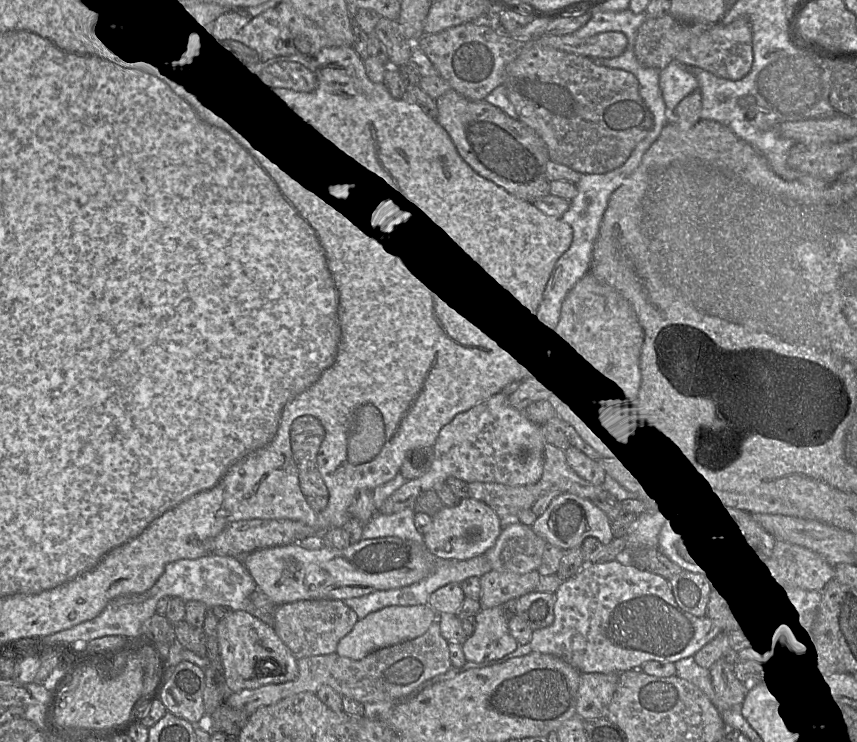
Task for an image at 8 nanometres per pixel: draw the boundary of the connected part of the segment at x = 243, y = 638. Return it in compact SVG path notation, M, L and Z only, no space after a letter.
M232 611L219 620L217 640L222 672L229 693L289 682L298 676L298 659L280 639L273 626L247 611Z

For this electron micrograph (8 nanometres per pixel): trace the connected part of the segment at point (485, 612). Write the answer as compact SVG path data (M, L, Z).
M502 606L482 609L475 616L474 633L462 644L469 662L483 662L505 657L518 647L511 636Z

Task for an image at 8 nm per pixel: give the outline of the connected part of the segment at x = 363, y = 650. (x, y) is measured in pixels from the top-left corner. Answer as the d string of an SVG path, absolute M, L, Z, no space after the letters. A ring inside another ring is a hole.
M429 605L389 606L369 613L338 643L336 653L353 660L361 660L380 648L394 645L423 635L438 619Z

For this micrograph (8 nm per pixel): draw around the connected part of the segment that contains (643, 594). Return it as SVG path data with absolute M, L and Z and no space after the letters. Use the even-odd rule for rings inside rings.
M611 561L598 564L587 564L576 574L564 580L554 594L554 622L546 628L534 630L529 644L532 651L556 656L571 665L581 674L622 673L632 669L640 669L640 667L648 661L675 663L681 659L693 657L699 650L723 632L723 630L711 618L707 616L701 618L695 617L682 610L674 598L668 580L661 576L641 570L632 563L622 564L619 561Z

